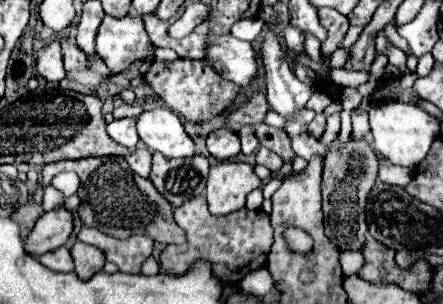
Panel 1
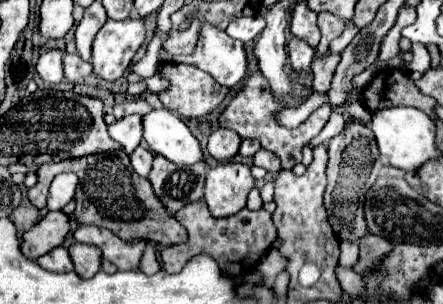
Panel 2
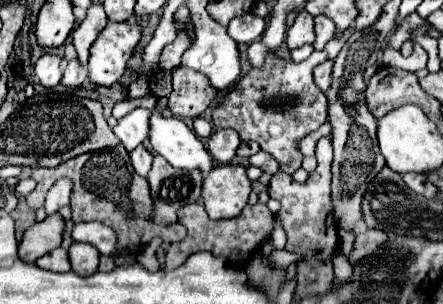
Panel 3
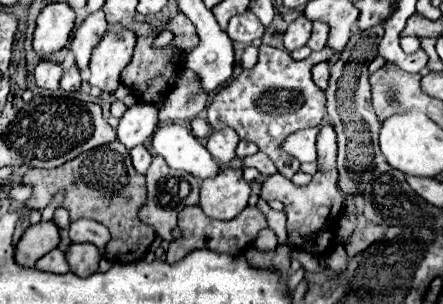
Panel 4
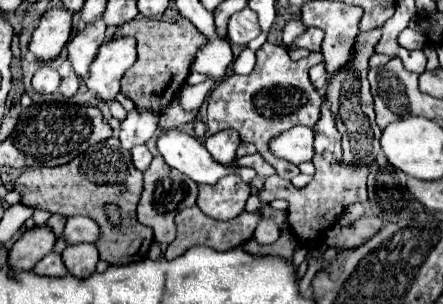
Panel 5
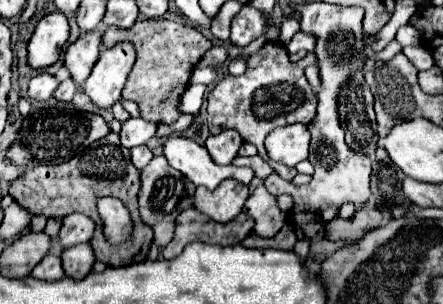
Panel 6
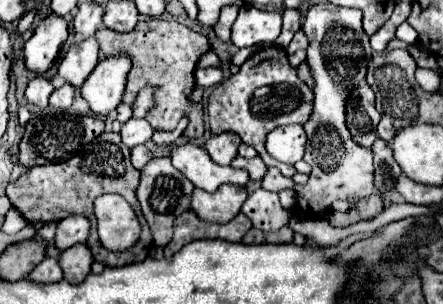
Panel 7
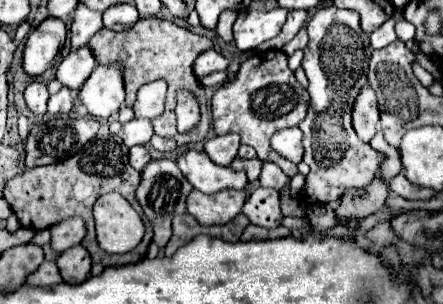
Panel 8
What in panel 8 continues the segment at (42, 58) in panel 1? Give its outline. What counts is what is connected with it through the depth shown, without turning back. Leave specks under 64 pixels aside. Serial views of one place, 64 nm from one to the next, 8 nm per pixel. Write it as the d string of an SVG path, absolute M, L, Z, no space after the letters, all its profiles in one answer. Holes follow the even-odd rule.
M34 80L32 84L28 84L26 92L24 92L24 100L26 100L26 106L36 112L36 114L44 114L46 112L46 102L48 102L48 84L40 82L40 80Z

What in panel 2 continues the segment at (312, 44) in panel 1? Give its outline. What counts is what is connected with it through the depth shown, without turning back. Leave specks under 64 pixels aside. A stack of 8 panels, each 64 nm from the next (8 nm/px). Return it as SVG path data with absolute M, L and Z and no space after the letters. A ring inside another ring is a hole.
M330 54L330 56L322 58L314 58L314 62L311 63L312 72L314 72L312 88L316 92L328 92L338 62L340 62L340 54Z

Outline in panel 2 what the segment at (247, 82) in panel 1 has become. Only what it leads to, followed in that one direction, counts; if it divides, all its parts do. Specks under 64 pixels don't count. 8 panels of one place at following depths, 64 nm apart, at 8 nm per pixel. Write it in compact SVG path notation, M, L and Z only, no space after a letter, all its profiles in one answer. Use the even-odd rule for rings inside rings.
M204 24L200 30L200 40L192 56L171 56L162 48L161 62L188 62L194 64L216 78L218 84L230 86L230 82L242 82L248 76L248 56L244 42L230 38L226 32Z

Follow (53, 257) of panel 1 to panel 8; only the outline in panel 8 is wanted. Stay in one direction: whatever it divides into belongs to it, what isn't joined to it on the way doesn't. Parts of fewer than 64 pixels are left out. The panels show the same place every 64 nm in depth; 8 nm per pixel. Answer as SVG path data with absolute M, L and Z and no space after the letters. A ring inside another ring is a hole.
M48 260L42 262L38 266L38 270L32 272L26 280L26 284L30 284L30 286L54 286L54 284L60 284L60 282L62 282L62 276L60 276L56 264L48 262Z

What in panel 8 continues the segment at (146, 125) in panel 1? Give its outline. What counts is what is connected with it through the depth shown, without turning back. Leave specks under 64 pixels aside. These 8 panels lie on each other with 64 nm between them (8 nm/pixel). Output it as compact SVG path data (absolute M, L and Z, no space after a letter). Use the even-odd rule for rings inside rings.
M194 148L186 150L176 158L178 168L188 178L188 182L206 194L216 194L224 188L244 188L248 178L244 172L236 172L232 168L224 168L214 164L206 152L198 152Z

